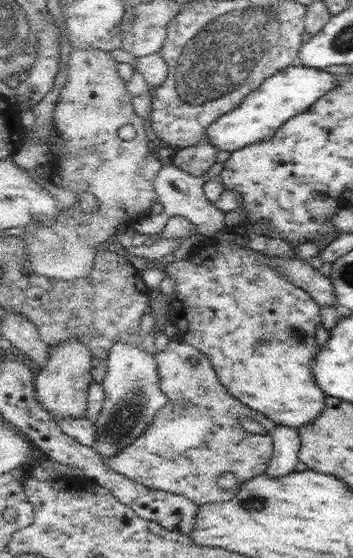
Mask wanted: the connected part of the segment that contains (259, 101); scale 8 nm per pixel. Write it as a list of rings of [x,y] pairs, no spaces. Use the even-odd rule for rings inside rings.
[[[299,63],[281,70],[258,88],[258,91],[252,93],[240,105],[240,108],[224,115],[219,122],[215,122],[209,128],[210,142],[219,146],[221,150],[234,153],[251,146],[251,144],[271,140],[279,134],[281,128],[289,120],[308,112],[317,100],[334,91],[336,89],[335,77],[324,71],[324,69],[307,67]]]

